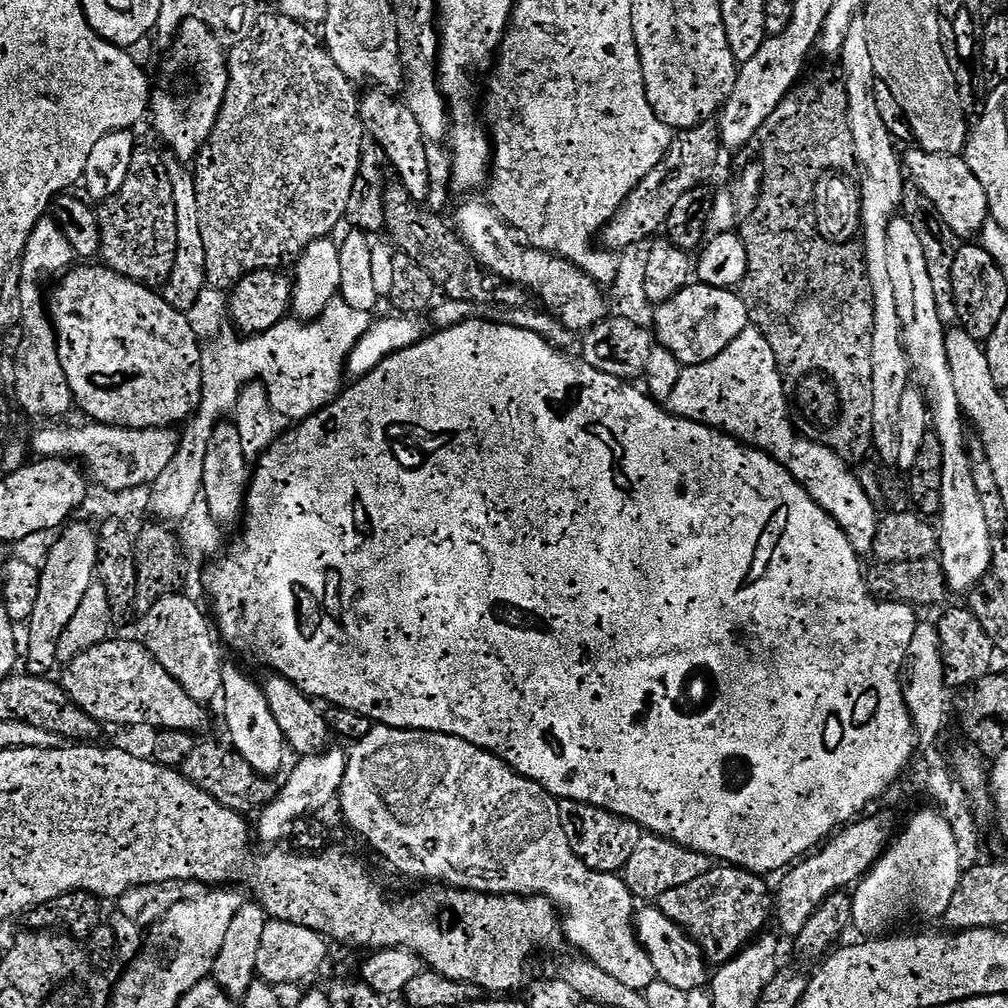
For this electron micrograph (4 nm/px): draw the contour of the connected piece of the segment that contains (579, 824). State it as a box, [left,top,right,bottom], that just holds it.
[561,798,644,873]

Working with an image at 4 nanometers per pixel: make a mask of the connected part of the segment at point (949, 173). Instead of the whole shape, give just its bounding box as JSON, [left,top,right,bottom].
[902,146,990,238]

